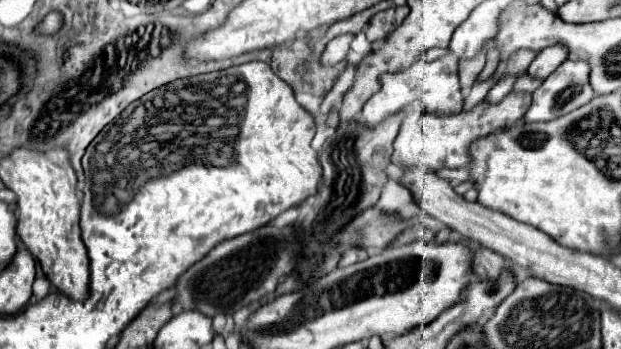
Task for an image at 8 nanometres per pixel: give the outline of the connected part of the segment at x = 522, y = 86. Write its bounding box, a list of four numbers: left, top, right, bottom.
[513,75,543,93]

